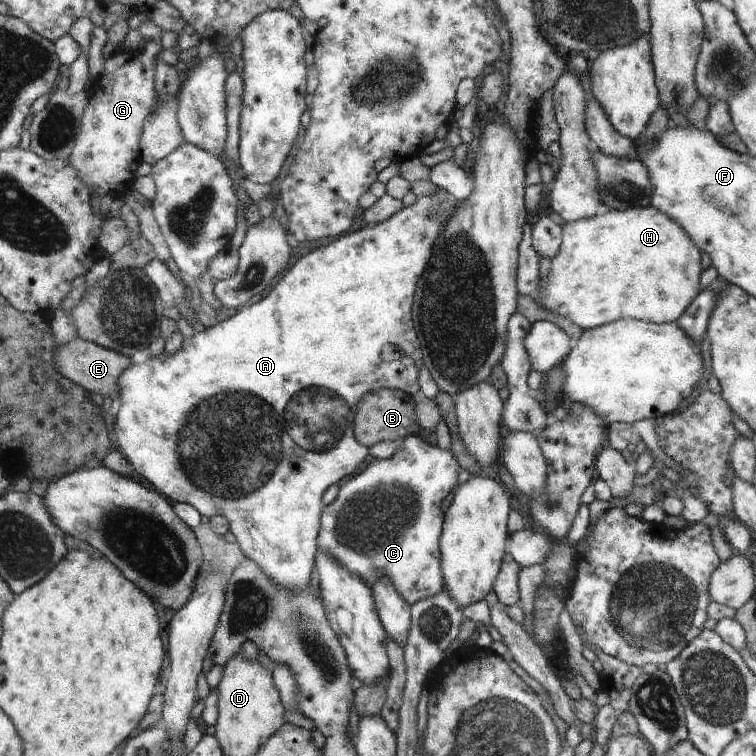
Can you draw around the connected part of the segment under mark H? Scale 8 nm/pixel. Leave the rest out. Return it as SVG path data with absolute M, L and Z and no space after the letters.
M656 207L627 208L623 211L605 210L604 214L596 215L594 218L567 222L562 228L562 244L558 254L551 259L552 266L548 279L545 281L546 284L543 287L543 284L540 283L533 297L536 298L538 296L536 301L541 307L550 309L554 314L565 316L582 329L595 329L612 321L627 318L640 319L649 323L676 323L691 306L691 302L701 293L700 274L702 274L702 264L700 264L698 245L693 242L691 236L679 222L676 222L672 217L664 214Z

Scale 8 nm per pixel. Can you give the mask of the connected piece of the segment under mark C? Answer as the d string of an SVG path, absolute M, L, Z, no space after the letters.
M418 434L412 435L406 440L402 440L401 445L393 452L393 455L387 459L375 459L374 462L366 464L362 468L362 472L358 472L358 476L349 479L340 485L338 496L327 508L323 510L323 526L319 530L318 543L322 551L326 551L338 564L349 570L350 574L359 576L362 582L371 588L373 584L385 575L388 577L393 586L399 591L400 596L410 605L415 605L418 601L424 601L427 598L436 596L446 590L444 580L442 580L442 571L440 566L440 550L438 550L438 540L440 540L440 532L442 532L442 500L450 494L450 490L457 486L457 474L460 465L456 461L456 457L449 450L443 450L438 445L431 445L426 440L421 440Z

